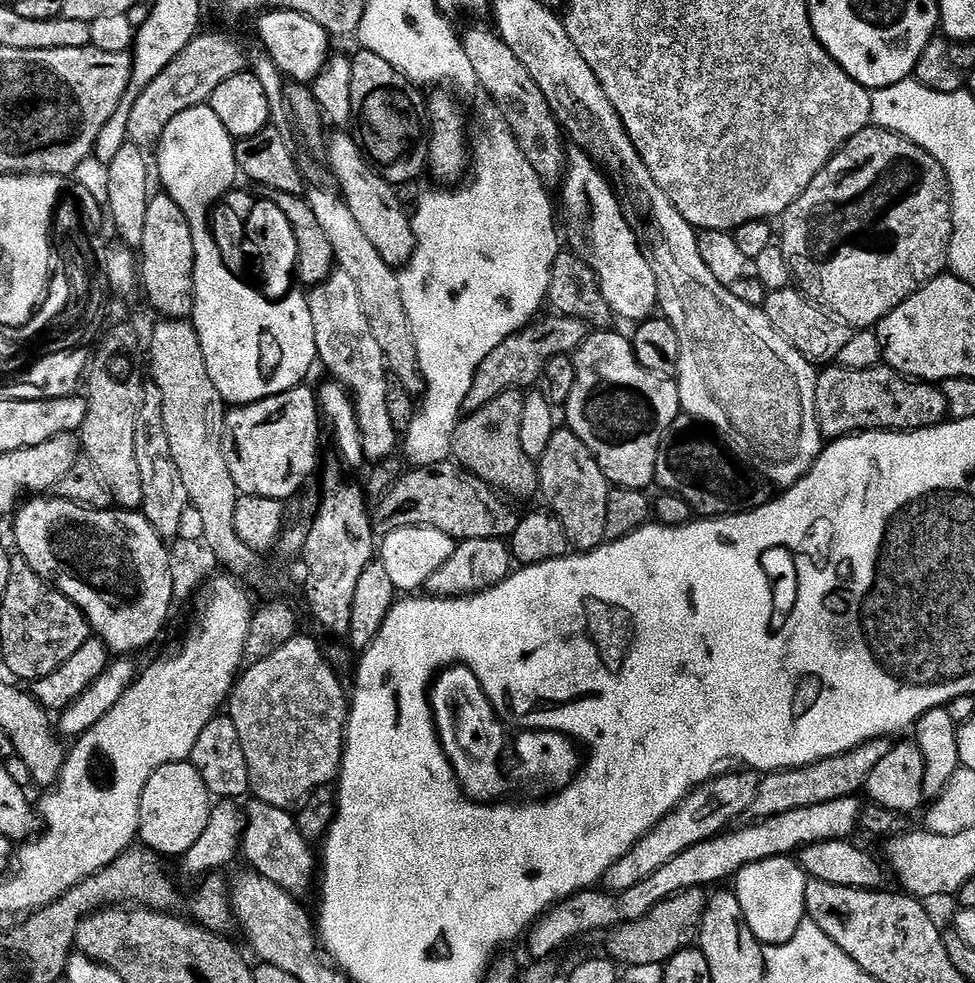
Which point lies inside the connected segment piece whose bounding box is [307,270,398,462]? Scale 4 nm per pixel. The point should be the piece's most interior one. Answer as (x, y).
(350, 354)

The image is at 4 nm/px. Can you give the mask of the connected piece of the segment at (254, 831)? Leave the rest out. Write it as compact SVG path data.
M253 799L251 803L242 820L242 856L248 859L247 867L293 894L301 894L311 884L313 887L318 862L312 858L313 845L298 834L295 815L289 809L270 806L261 800Z

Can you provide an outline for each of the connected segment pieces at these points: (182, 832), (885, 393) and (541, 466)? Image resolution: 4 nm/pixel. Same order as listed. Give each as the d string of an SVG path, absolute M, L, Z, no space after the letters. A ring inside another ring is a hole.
M192 763L162 766L152 775L150 782L146 782L146 790L142 790L139 843L161 857L183 858L194 842L202 838L212 817L213 807L214 800L206 782L202 782L202 774L194 770Z
M828 366L816 378L816 421L820 423L820 433L829 441L861 432L916 432L920 428L934 428L945 423L947 416L948 403L943 391L935 383L901 376L899 372L887 366L866 370Z
M566 426L557 427L556 433L550 438L550 446L546 446L546 454L538 461L538 492L544 495L547 511L558 518L562 524L562 530L566 532L569 545L577 553L583 554L591 552L594 548L599 548L605 543L606 537L606 498L610 491L607 478L602 474L594 454L582 441L575 436Z

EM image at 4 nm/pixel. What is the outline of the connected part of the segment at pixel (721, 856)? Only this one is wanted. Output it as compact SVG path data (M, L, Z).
M859 795L834 798L834 802L802 806L798 810L790 810L774 818L748 822L745 828L725 830L719 836L711 836L706 842L698 842L698 846L690 846L690 850L682 850L678 858L670 858L670 862L666 862L662 870L650 874L650 878L638 882L638 886L630 886L630 890L585 890L567 896L559 904L553 904L547 912L543 912L528 929L526 941L528 940L531 959L547 960L555 957L559 948L566 947L571 940L576 940L579 936L588 936L591 932L604 934L626 922L634 922L654 910L654 906L682 890L707 889L708 884L723 885L720 884L723 880L731 881L743 868L754 862L766 862L766 858L799 854L806 846L814 846L818 842L834 842L855 837L855 832L860 828L860 799Z

